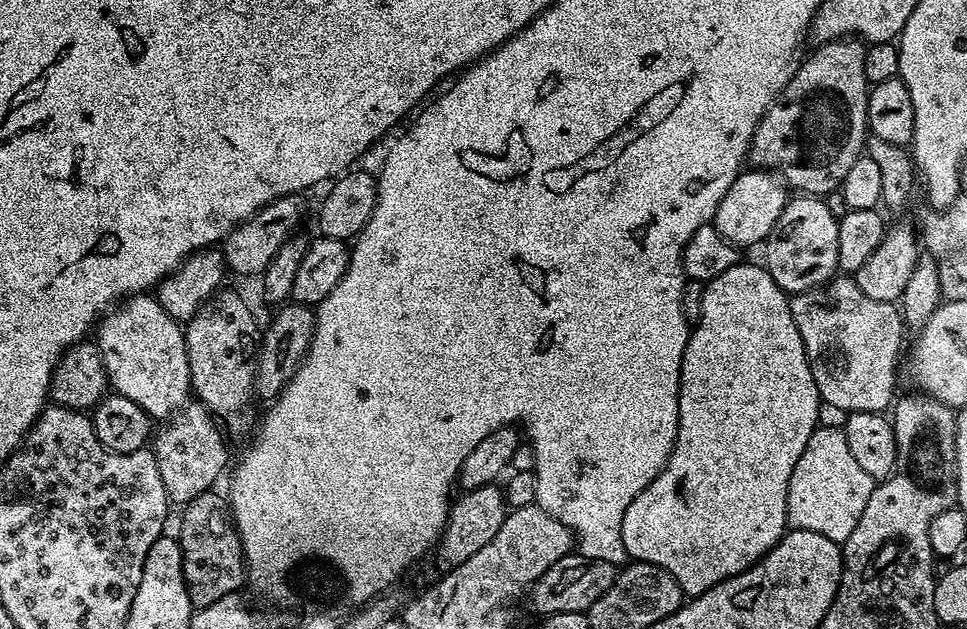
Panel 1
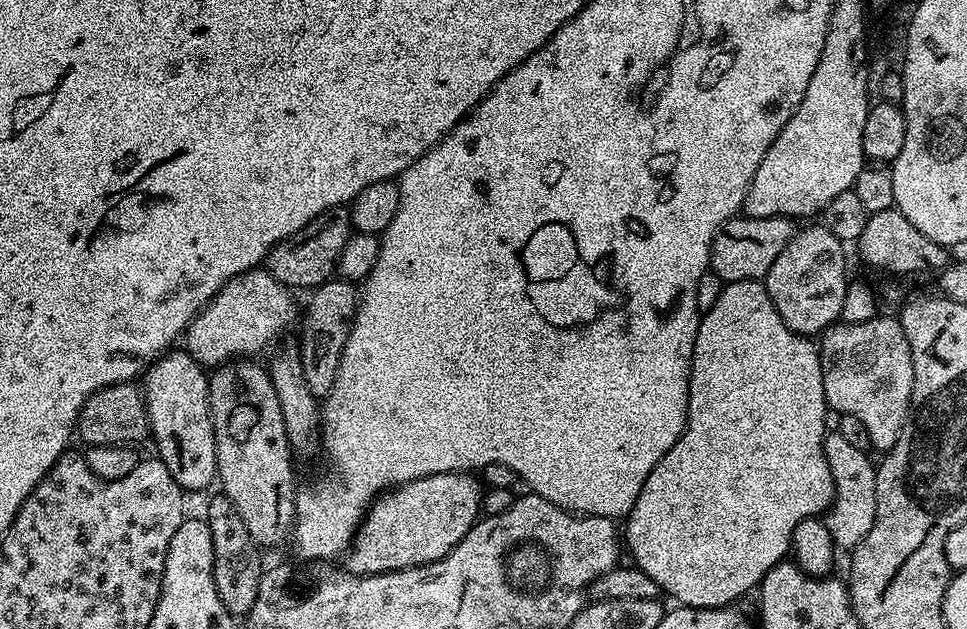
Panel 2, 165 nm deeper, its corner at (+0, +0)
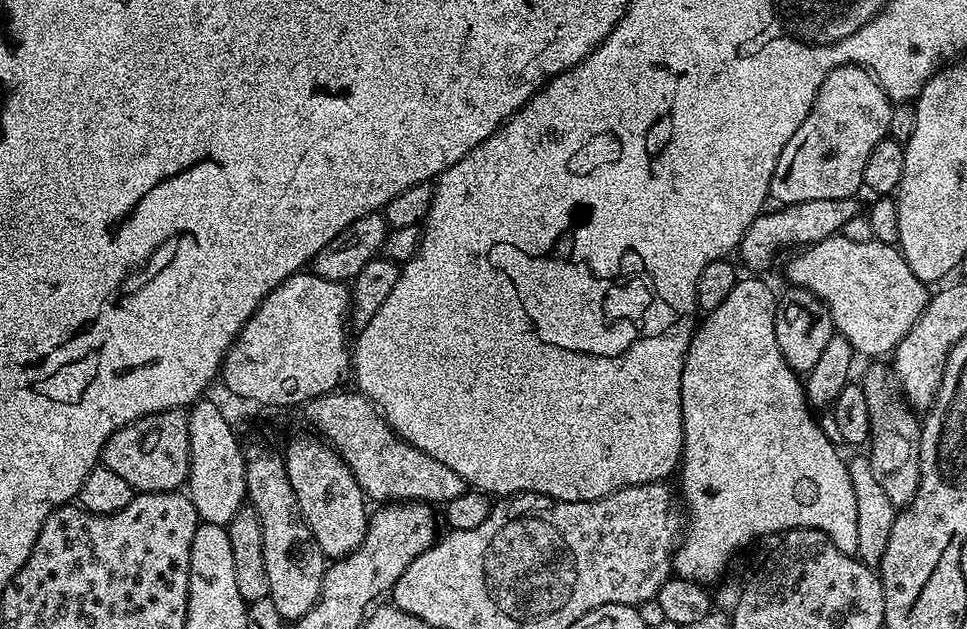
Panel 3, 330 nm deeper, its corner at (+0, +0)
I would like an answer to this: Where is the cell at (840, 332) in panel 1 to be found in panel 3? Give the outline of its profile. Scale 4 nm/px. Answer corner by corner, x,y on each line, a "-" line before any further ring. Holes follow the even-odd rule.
876,362
872,369
862,379
862,387
866,402
870,406
870,422
872,435
870,447
866,455
872,467
875,481
890,498
896,510
899,510
916,497
920,485
920,425
917,415
910,411
909,405
904,402
895,404
892,401
894,384
890,379
890,372
883,363
-
916,415
916,418
915,416
-
872,448
872,449
871,449

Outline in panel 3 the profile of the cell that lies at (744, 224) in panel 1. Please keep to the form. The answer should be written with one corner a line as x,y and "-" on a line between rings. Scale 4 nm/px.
843,64
827,72
806,122
794,130
794,138
778,154
778,166
774,166
768,187
771,199
783,206
814,198
856,196
864,182
870,150
888,136
892,106
893,101
868,69

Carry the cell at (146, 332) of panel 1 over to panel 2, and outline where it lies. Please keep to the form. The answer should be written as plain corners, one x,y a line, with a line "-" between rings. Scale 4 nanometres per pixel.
169,350
152,363
142,376
144,404
148,407
148,427
151,439
156,439
155,455
174,474
174,482
189,493
204,488
217,479
216,475
216,435
212,429
212,415
208,405
209,373
186,350

